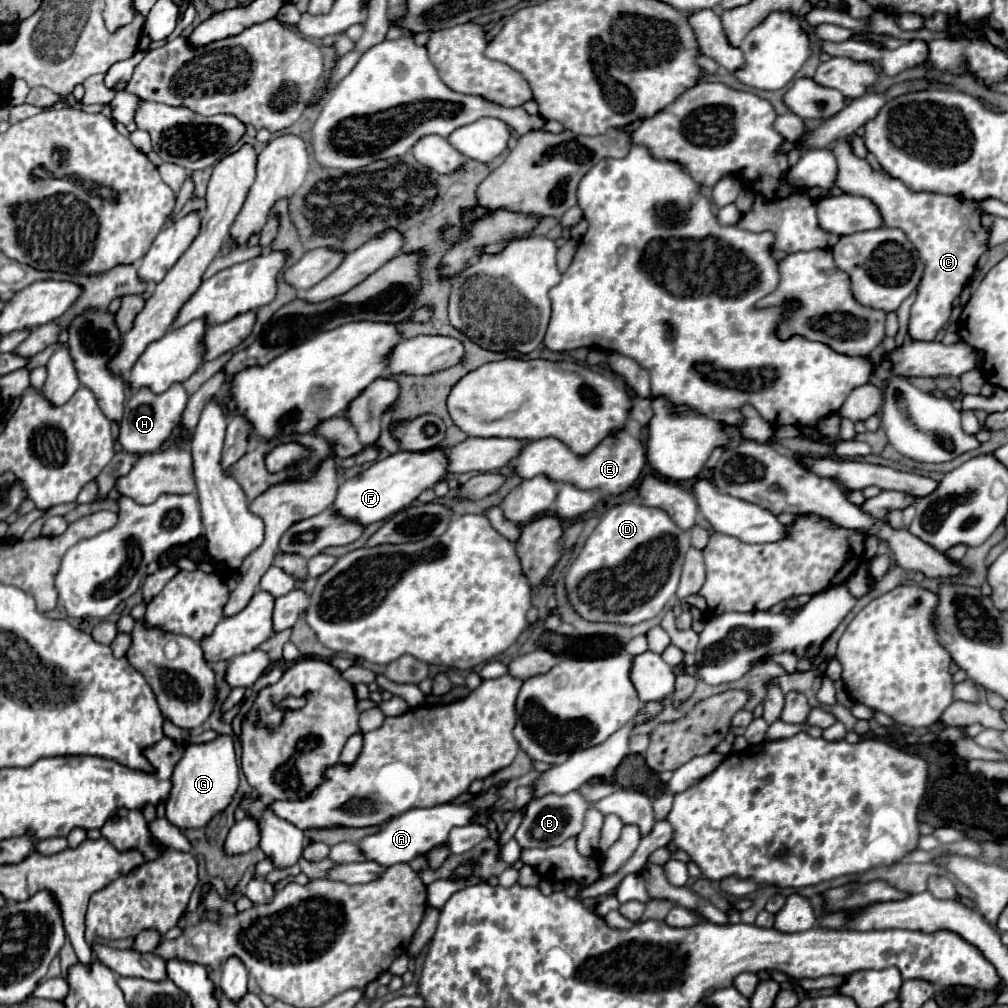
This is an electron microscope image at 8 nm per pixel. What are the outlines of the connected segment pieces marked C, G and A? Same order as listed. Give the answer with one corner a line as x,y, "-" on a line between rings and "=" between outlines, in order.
847,140
837,142
831,152
837,158
837,178
835,186
845,194
863,196
875,202
881,212
883,224
887,228
899,228
905,232
907,240
917,248
921,262
925,264
923,278
917,286
915,302
911,304
909,316
909,336
913,340
935,340
937,332
949,322
955,300
959,298
965,282
971,278
979,258
989,248
989,226
981,224
985,210
981,210
975,202
959,200
955,196
945,194
929,194
929,192
913,192
901,180
895,180
883,172
871,168
865,158
855,156
851,144
=
219,736
211,742
189,744
173,768
171,792
167,798
167,820
177,828
203,828
233,798
239,786
239,768
231,736
=
491,788
489,792
481,794
479,798
475,798
473,802
467,802
467,804
459,804
459,806
457,804
441,804
441,806
431,806
431,808
409,810
397,818
391,818
377,834
361,838
361,850
359,852
367,860
377,862
381,866
411,862
415,856
427,854
431,848
447,844
447,834
451,828
469,824
469,820
475,816
477,810
491,806
495,800
497,800
497,792
495,792
495,788

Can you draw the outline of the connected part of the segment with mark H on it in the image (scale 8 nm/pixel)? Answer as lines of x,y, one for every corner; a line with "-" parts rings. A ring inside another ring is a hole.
173,384
163,394
153,394
151,390
137,390
125,406
123,420
119,426
119,444
129,454
145,454
155,452
161,444
171,436
173,428
179,424
181,414
185,410
189,394
181,384

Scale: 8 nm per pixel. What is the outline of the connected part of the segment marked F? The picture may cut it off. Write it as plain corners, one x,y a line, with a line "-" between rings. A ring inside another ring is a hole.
425,450
425,452
397,452
379,462
371,468
363,470
355,478
349,478
339,484
337,496
329,506
329,512
351,520
359,526
369,526
381,522
399,510
407,508
417,500
417,496
433,488
445,476
445,454
447,450

